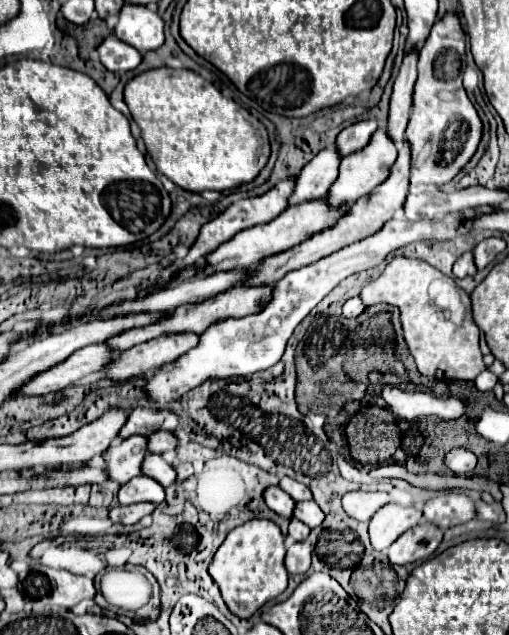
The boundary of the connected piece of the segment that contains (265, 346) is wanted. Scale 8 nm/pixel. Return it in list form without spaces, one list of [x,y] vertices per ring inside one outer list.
[[[469,210],[469,212],[455,212],[455,214],[445,214],[433,220],[389,220],[379,232],[353,242],[325,258],[319,258],[315,264],[303,266],[299,270],[289,272],[285,278],[277,282],[277,290],[273,292],[273,302],[265,306],[263,312],[251,314],[245,318],[229,318],[225,322],[217,322],[209,326],[201,334],[201,342],[197,348],[189,350],[189,354],[183,354],[173,362],[173,370],[169,372],[159,372],[155,374],[149,384],[147,384],[147,394],[151,402],[157,404],[167,404],[171,400],[181,398],[187,394],[193,386],[199,386],[207,378],[233,378],[233,376],[249,376],[261,370],[271,368],[285,352],[285,344],[291,338],[293,330],[297,324],[347,276],[369,270],[379,266],[387,254],[393,250],[399,250],[407,244],[413,242],[447,242],[453,240],[465,222],[477,218],[483,214],[481,210]]]

